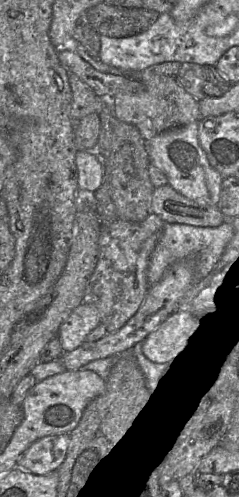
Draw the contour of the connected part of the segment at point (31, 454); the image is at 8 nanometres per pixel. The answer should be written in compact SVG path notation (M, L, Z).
M69 433L39 438L20 456L17 466L37 475L56 471L66 458L69 443Z

